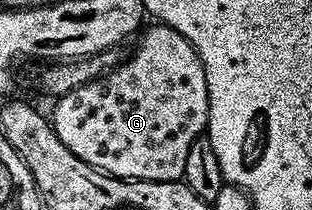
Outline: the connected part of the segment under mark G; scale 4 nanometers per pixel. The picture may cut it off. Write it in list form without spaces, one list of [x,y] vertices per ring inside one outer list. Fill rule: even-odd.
[[[166,25],[151,26],[155,27],[149,28],[150,26],[148,26],[146,30],[138,36],[138,39],[140,39],[139,44],[135,47],[135,51],[133,47],[133,50],[119,66],[107,72],[107,74],[103,75],[100,79],[89,81],[69,93],[58,96],[58,98],[54,100],[55,108],[49,111],[49,118],[53,129],[57,133],[57,137],[61,137],[61,142],[65,144],[65,149],[69,149],[69,153],[81,157],[81,161],[85,161],[91,167],[96,167],[98,171],[103,171],[107,175],[112,175],[118,179],[144,179],[150,183],[174,183],[183,178],[183,174],[185,173],[185,161],[188,160],[189,149],[191,149],[193,143],[206,132],[207,114],[209,113],[209,93],[207,92],[207,82],[205,81],[205,69],[201,65],[199,55],[193,49],[191,42],[181,33],[177,33],[177,29]]]

